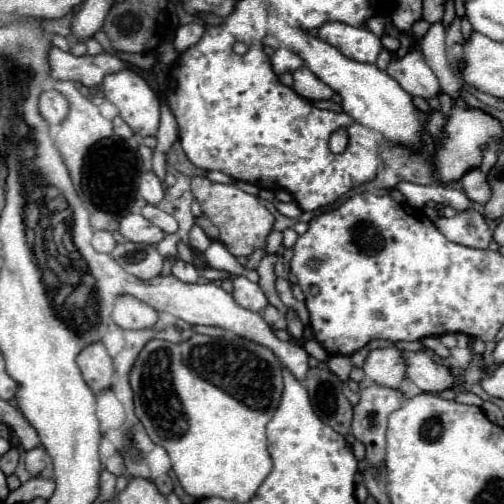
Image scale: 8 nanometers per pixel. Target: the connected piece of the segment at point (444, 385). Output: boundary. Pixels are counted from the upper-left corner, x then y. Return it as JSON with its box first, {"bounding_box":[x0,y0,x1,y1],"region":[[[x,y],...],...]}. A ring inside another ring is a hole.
{"bounding_box":[402,351,454,391],"region":[[[402,351],[406,377],[412,379],[422,391],[444,391],[454,385],[454,375],[448,367],[434,363],[424,351]]]}

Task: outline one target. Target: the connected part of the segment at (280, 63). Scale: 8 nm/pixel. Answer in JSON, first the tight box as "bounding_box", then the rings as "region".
{"bounding_box":[270,47,304,75],"region":[[[286,47],[276,49],[276,53],[272,55],[270,63],[272,63],[272,69],[274,69],[276,75],[294,73],[294,69],[298,69],[298,67],[304,65],[304,61],[302,61],[294,51],[290,51],[290,49],[286,49]]]}

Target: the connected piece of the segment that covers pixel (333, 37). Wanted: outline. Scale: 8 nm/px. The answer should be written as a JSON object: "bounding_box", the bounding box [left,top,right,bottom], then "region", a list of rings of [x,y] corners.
{"bounding_box":[318,21,382,63],"region":[[[340,21],[322,25],[318,29],[318,37],[336,47],[348,59],[360,63],[376,63],[376,57],[382,51],[382,43],[372,31],[364,27],[352,27]]]}

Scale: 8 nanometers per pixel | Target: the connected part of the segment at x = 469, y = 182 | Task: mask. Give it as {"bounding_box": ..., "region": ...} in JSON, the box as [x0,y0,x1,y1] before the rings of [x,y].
{"bounding_box":[460,169,492,205],"region":[[[472,169],[470,173],[466,173],[466,177],[460,181],[462,187],[464,187],[464,193],[470,197],[470,201],[474,203],[480,203],[484,205],[492,191],[490,191],[490,185],[486,181],[486,175],[480,171],[480,169]]]}

